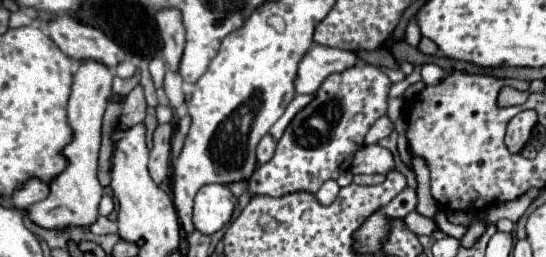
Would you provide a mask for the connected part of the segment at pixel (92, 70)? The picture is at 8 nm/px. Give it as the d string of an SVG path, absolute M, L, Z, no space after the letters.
M81 61L79 71L73 79L73 89L71 89L71 97L67 103L67 117L69 117L69 127L73 129L73 139L71 143L67 143L61 151L61 155L67 161L67 167L57 175L57 179L51 179L49 183L49 197L33 203L27 207L31 221L35 221L37 225L45 227L45 229L55 229L55 227L67 227L67 225L91 225L97 215L99 215L99 201L103 195L103 187L97 179L97 157L99 157L99 147L101 147L101 125L103 125L103 115L105 115L105 107L109 105L111 99L111 81L113 81L113 71L107 69L103 63L97 61Z

